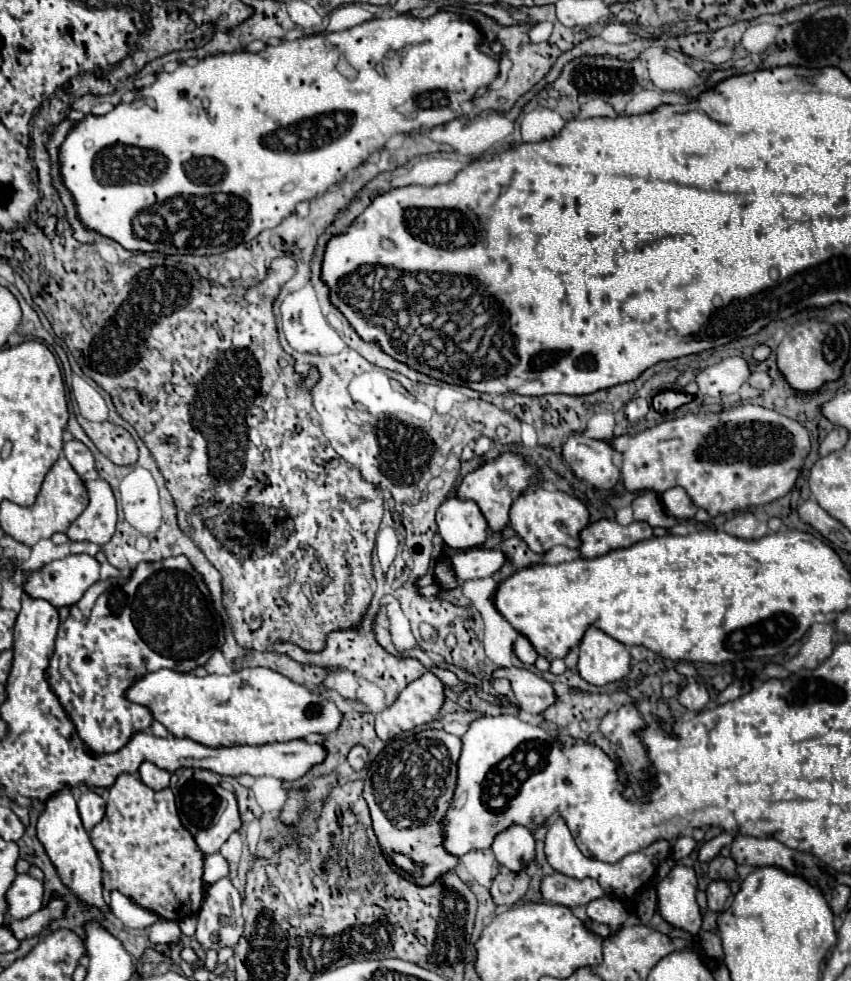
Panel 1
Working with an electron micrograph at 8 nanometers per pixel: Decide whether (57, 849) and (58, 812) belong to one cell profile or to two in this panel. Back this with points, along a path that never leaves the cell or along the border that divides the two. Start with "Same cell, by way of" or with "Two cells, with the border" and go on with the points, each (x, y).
Same cell, by way of (53, 845)

